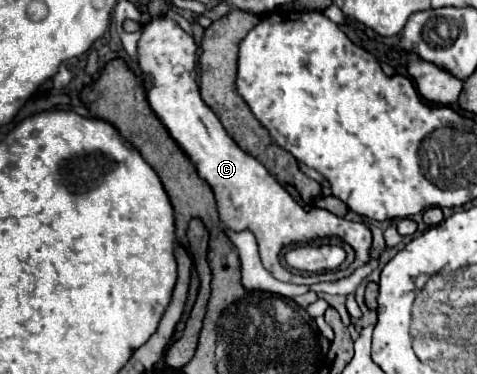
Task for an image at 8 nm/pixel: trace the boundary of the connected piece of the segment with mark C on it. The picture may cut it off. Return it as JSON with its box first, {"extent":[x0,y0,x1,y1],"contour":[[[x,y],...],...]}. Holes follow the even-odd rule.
{"extent":[139,17,373,285],"contour":[[[159,17],[145,25],[143,35],[139,39],[139,67],[149,77],[149,87],[147,87],[149,105],[163,121],[171,137],[195,163],[199,175],[211,185],[217,199],[221,221],[233,231],[243,231],[243,229],[253,231],[259,243],[259,253],[265,269],[279,281],[303,283],[303,285],[319,281],[339,281],[341,277],[351,275],[353,269],[369,263],[373,237],[365,223],[347,221],[314,206],[305,211],[275,181],[275,177],[265,169],[263,163],[259,163],[255,157],[239,149],[239,145],[235,145],[235,141],[227,135],[217,115],[203,103],[199,95],[199,87],[195,81],[197,79],[195,61],[197,61],[197,45],[193,37],[187,35],[175,21]],[[321,237],[339,237],[345,243],[349,243],[355,251],[355,261],[347,269],[314,275],[293,273],[281,265],[279,254],[285,245],[305,243]]]}

